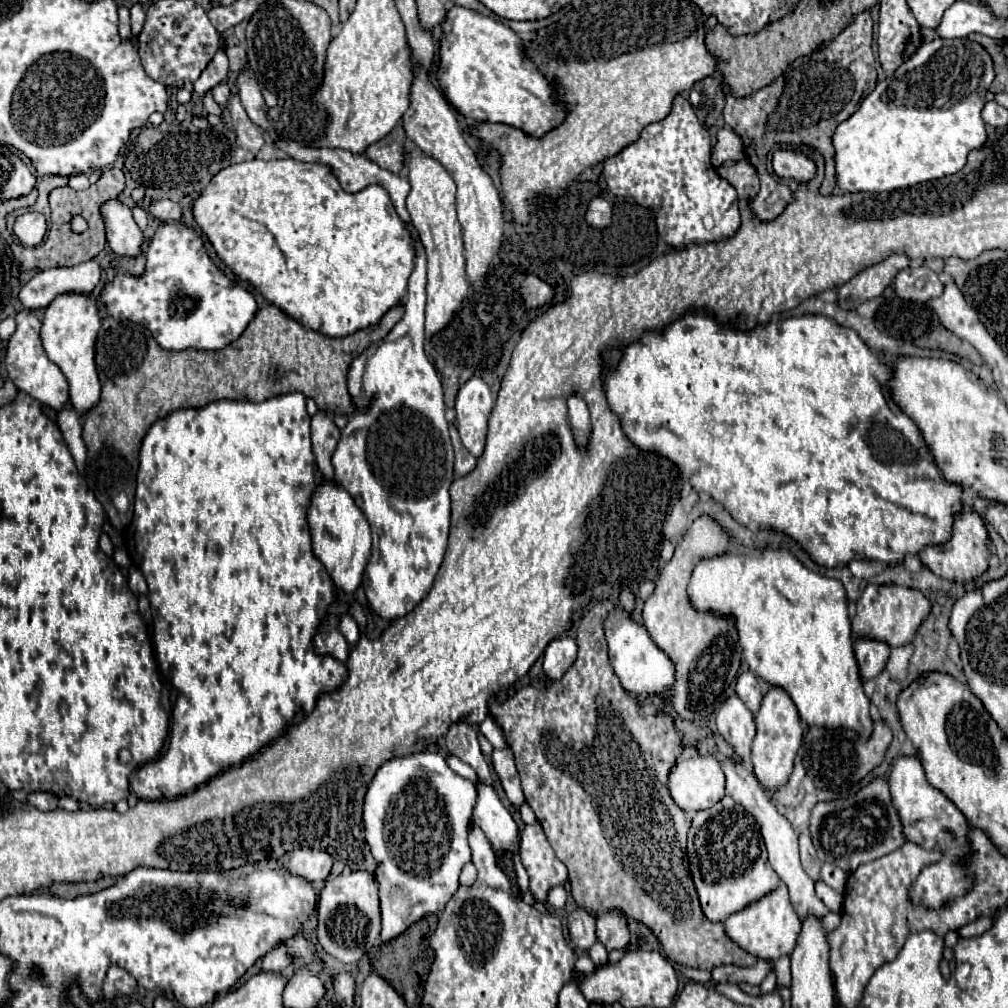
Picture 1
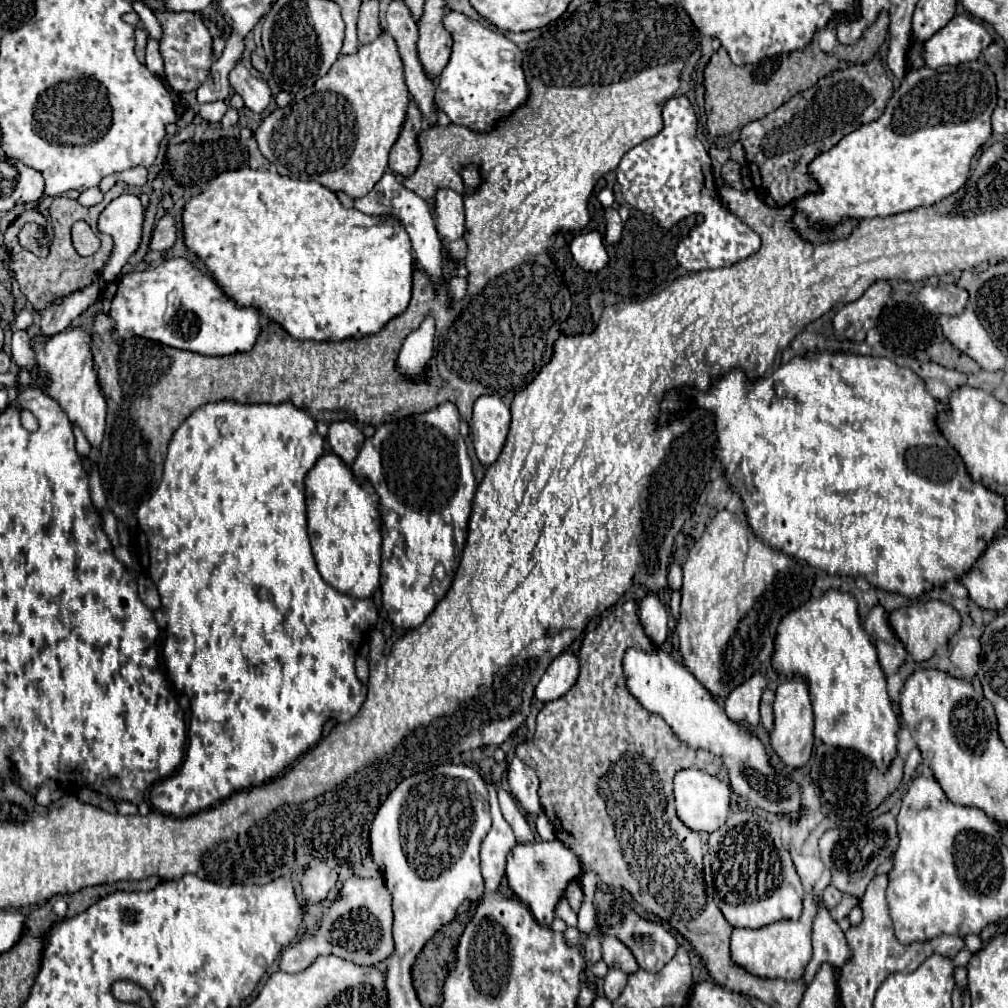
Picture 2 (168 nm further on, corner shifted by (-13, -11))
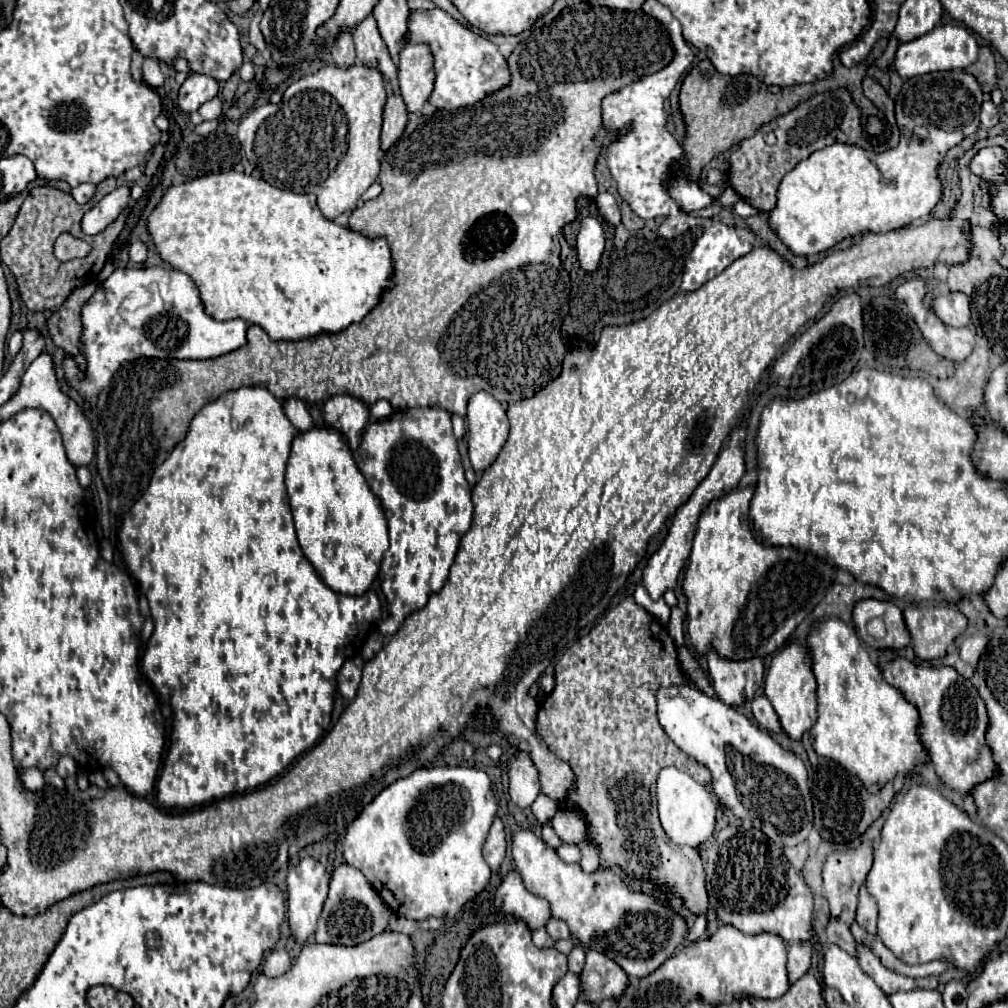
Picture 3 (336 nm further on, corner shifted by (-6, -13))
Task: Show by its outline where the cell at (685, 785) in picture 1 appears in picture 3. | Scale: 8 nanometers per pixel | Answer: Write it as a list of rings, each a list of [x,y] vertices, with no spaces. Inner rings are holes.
[[[668,766],[660,772],[658,776],[658,812],[660,812],[660,822],[664,832],[670,836],[674,844],[686,844],[686,846],[698,846],[704,844],[716,824],[716,812],[718,812],[718,802],[710,794],[710,790],[704,784],[698,784],[690,774]]]

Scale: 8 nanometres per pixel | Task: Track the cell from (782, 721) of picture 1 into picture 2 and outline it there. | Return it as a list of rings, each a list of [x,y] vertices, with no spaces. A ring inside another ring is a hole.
[[[793,676],[783,680],[775,692],[775,730],[771,732],[771,744],[777,756],[791,768],[801,768],[807,764],[813,750],[813,710],[809,700],[807,680],[803,676]]]

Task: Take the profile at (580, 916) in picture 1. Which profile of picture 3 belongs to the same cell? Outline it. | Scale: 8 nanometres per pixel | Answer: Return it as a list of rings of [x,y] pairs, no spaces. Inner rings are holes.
[[[576,942],[574,950],[572,950],[572,952],[570,952],[570,956],[568,956],[570,972],[580,974],[580,972],[582,972],[582,968],[584,968],[584,962],[586,962],[586,950],[582,948],[582,944],[580,944],[580,942]]]

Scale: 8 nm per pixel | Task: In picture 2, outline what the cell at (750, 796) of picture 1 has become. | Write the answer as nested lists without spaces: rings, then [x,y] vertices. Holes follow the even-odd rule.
[[[823,904],[813,922],[813,958],[807,966],[803,980],[809,984],[813,976],[819,972],[819,968],[827,962],[833,968],[841,968],[849,960],[851,960],[851,948],[845,940],[845,934],[837,926],[837,922],[829,916],[829,910]]]

